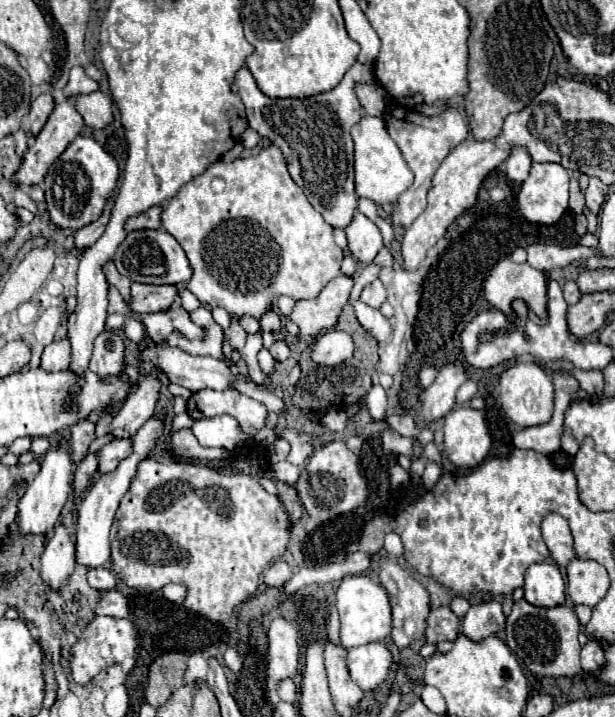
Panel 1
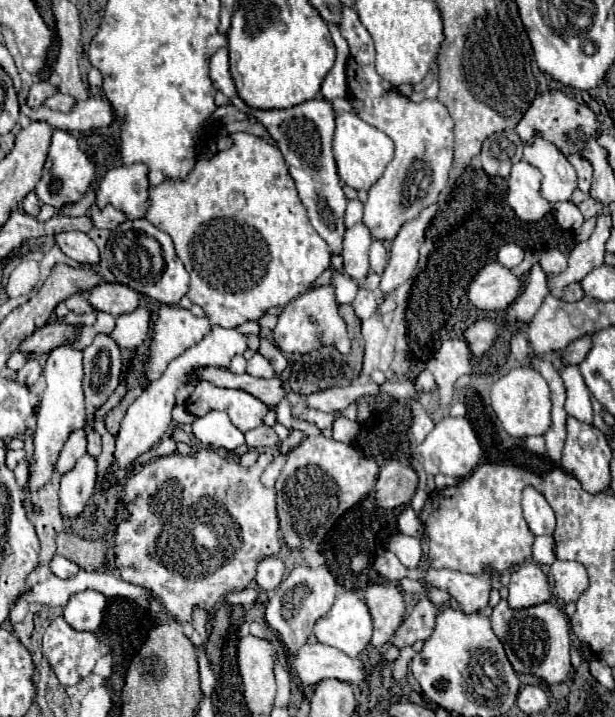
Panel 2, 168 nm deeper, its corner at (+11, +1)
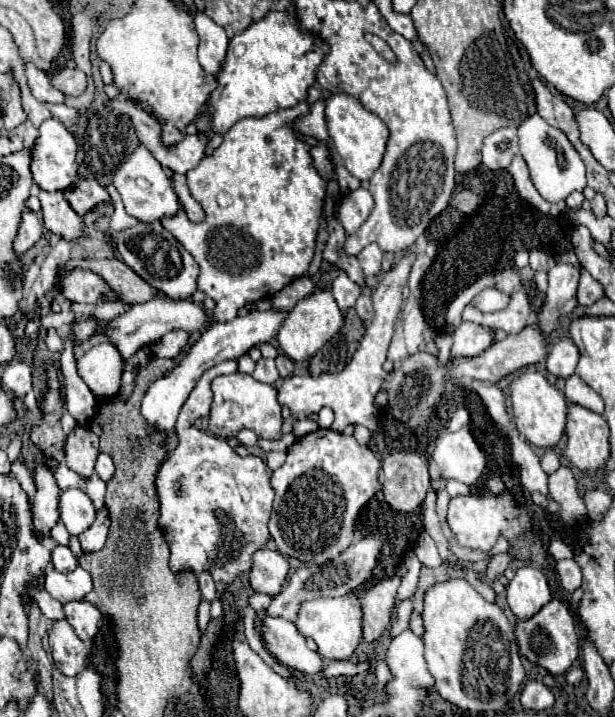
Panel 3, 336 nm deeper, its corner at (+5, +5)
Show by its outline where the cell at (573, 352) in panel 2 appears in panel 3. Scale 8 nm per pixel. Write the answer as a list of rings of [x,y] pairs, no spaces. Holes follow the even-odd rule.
[[[563,337],[561,341],[551,345],[551,353],[547,355],[545,367],[557,379],[567,379],[573,375],[577,361],[579,361],[579,351],[575,349],[575,343],[569,337]]]

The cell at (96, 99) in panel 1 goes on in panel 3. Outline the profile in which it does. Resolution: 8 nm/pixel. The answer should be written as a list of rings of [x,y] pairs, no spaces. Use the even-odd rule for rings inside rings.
[[[25,61],[25,77],[27,77],[27,85],[31,95],[37,101],[45,101],[45,103],[63,103],[65,95],[59,93],[51,83],[49,77],[45,75],[45,71],[39,71],[37,67],[33,67],[33,61]]]

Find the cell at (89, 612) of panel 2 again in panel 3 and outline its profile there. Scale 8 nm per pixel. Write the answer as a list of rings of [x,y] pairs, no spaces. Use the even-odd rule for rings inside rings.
[[[71,601],[65,605],[65,615],[69,625],[75,629],[81,641],[89,641],[99,631],[101,613],[89,601]]]

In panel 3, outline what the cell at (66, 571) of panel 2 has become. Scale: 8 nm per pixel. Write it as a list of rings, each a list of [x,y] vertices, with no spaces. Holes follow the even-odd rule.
[[[55,547],[55,551],[53,551],[53,555],[51,555],[51,563],[53,563],[53,567],[57,569],[57,571],[61,571],[61,573],[67,573],[67,571],[73,571],[75,567],[77,567],[77,559],[75,559],[75,555],[71,553],[71,549],[69,547]]]

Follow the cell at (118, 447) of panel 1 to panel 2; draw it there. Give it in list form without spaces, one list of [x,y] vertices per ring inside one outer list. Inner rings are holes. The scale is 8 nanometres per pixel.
[[[85,453],[81,457],[81,461],[77,461],[77,465],[61,477],[59,497],[61,497],[63,517],[73,519],[83,513],[85,503],[89,501],[89,497],[93,495],[95,485],[97,485],[95,471],[97,471],[97,459],[89,453]]]

